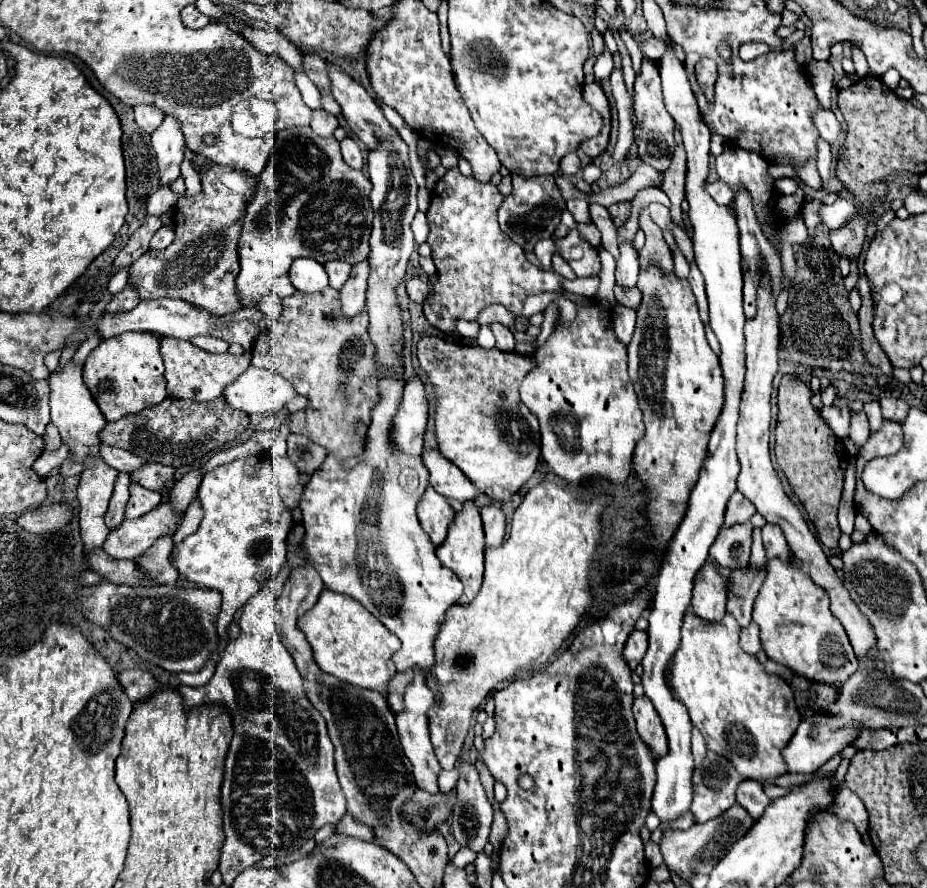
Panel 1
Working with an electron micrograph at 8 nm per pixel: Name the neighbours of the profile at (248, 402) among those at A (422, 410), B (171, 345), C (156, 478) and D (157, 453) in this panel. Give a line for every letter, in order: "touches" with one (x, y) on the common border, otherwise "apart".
A: apart
B: touches (234, 379)
C: apart
D: touches (232, 407)

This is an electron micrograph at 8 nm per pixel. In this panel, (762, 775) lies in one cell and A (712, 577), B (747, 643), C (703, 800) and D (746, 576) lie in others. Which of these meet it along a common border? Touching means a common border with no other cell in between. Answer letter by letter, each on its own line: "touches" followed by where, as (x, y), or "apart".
A: touches (705, 620)
B: touches (742, 648)
C: touches (731, 765)
D: touches (735, 619)

